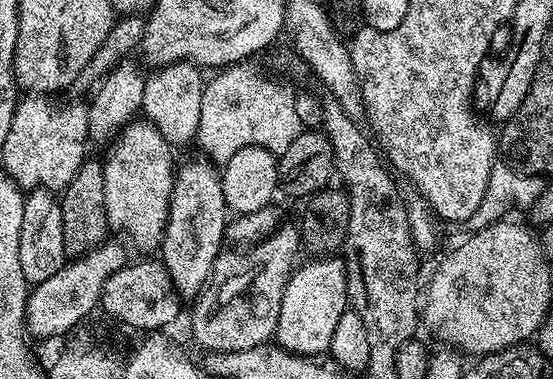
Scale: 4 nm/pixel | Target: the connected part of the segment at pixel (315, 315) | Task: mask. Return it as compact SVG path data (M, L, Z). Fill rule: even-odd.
M334 256L307 259L307 264L300 263L290 273L290 279L283 290L283 302L280 304L279 322L275 328L276 343L281 348L295 352L297 356L321 356L329 353L332 333L340 322L340 314L348 311L346 299L346 261Z

